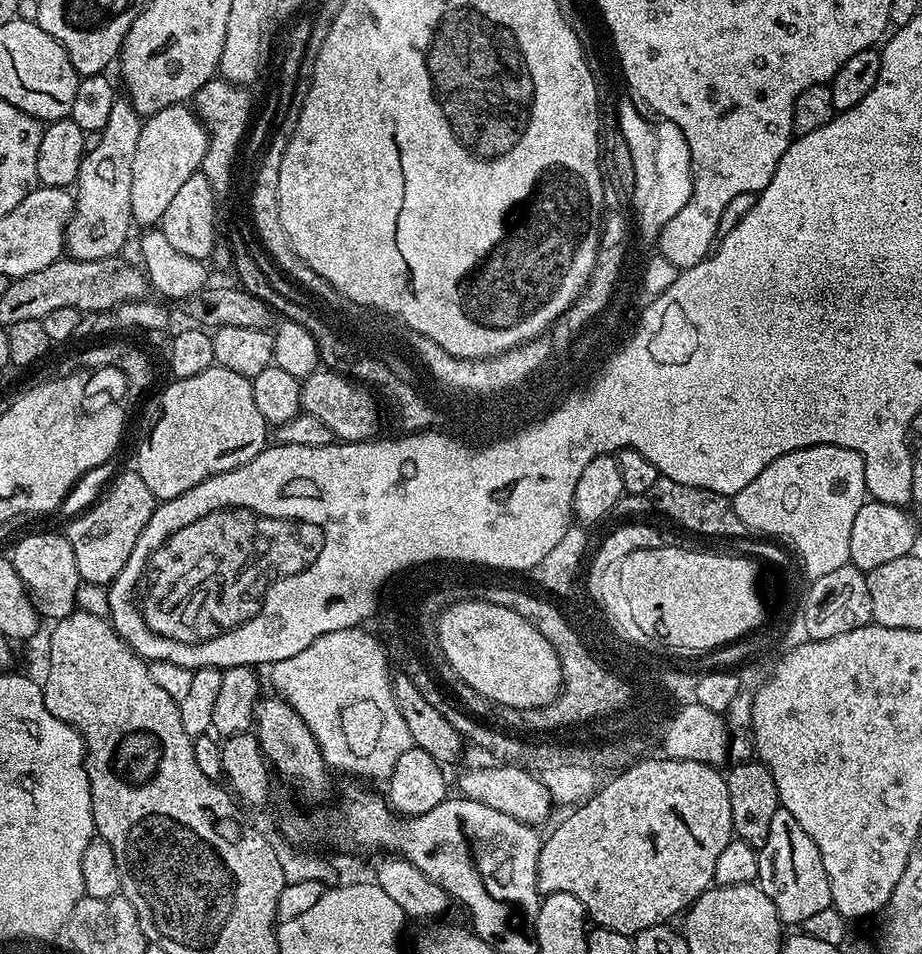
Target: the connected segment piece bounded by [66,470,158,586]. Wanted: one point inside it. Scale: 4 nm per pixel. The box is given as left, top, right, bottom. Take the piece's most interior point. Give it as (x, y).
(102, 536)

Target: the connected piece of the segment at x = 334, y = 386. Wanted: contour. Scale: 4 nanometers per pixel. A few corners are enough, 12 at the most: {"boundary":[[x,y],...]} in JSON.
{"boundary":[[338,372],[303,377],[300,407],[337,441],[379,433],[377,397]]}

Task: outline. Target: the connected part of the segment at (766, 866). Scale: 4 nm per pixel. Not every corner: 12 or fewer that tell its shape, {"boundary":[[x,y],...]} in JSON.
{"boundary":[[779,808],[758,886],[785,925],[832,908],[814,838]]}

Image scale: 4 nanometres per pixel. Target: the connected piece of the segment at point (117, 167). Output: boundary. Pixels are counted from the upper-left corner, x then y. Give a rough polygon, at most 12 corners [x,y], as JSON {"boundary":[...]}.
{"boundary":[[117,98],[76,175],[74,260],[120,256],[142,118]]}

